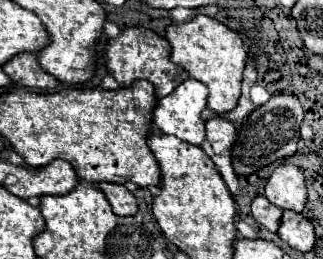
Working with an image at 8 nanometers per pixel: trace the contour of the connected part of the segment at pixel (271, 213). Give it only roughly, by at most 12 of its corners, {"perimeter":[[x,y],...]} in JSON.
{"perimeter":[[262,195],[252,201],[252,215],[272,233],[278,231],[282,209]]}

